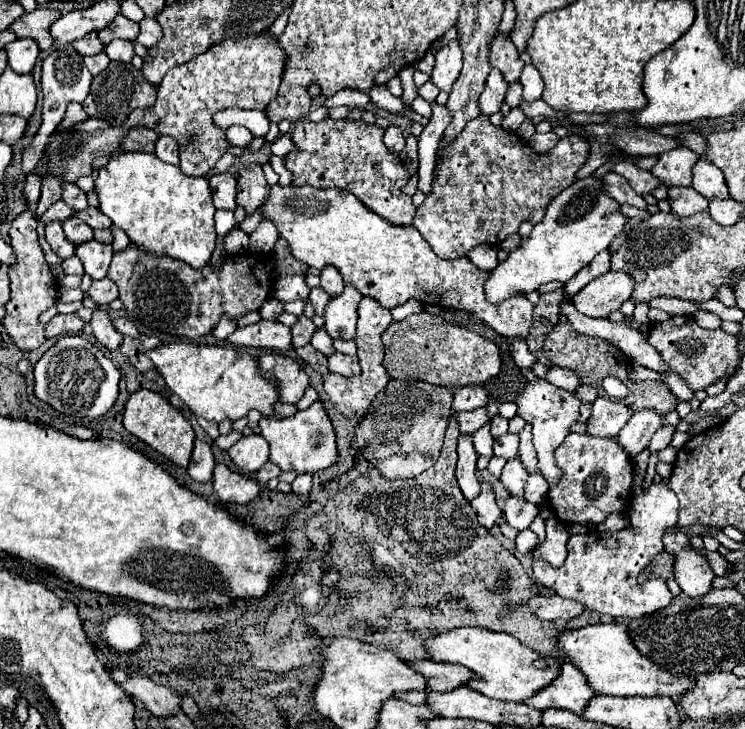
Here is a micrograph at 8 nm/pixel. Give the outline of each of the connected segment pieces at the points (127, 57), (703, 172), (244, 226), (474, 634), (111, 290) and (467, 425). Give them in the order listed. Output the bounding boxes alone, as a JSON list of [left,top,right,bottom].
[[105,40,135,62],[693,158,729,200],[241,208,263,234],[423,626,559,702],[89,278,119,306],[455,408,493,434]]

